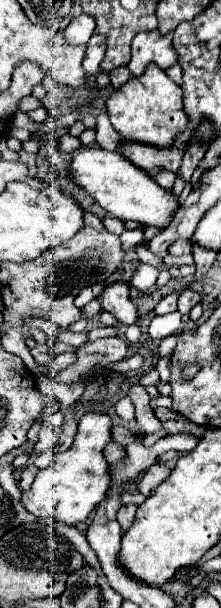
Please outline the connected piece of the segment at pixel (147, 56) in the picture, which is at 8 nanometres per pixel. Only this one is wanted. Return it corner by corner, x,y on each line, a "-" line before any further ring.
159,30
139,32
133,38
131,62
127,64
131,74
133,76
141,76
141,72
145,70
145,66
149,62
155,62
163,70
169,68
171,64
175,64
177,62
177,54
173,52
171,38
173,38
171,32
169,34
161,34

